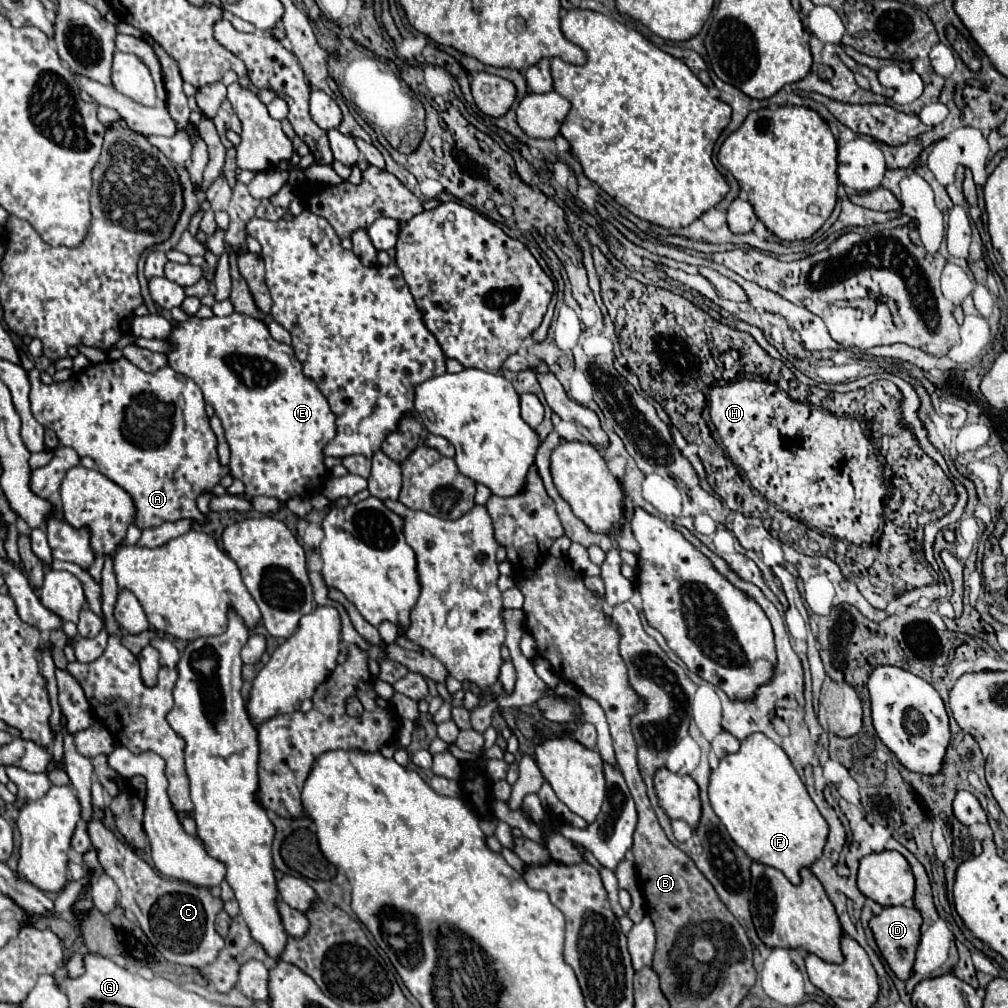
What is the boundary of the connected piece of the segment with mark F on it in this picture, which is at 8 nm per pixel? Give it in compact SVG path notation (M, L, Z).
M761 733L749 735L737 753L719 759L719 767L709 777L709 799L733 841L753 861L779 869L793 885L801 883L799 869L811 867L825 847L827 821L817 811L785 751Z

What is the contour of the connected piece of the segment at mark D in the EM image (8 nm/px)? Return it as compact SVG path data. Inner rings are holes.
M885 907L869 923L877 947L891 971L907 981L911 977L915 951L919 945L921 915L915 907Z

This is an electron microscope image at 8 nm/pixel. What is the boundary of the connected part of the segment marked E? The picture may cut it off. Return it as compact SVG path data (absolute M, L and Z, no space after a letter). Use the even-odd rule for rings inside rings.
M231 313L227 317L213 315L209 319L189 317L173 325L167 341L171 345L171 351L167 351L171 369L193 379L201 387L205 401L221 419L225 441L231 449L229 475L243 481L247 497L267 495L287 501L293 495L313 497L321 493L327 477L327 469L323 465L323 447L337 433L335 415L331 413L329 403L317 385L303 375L303 367L289 345L275 341L263 321L241 313Z

